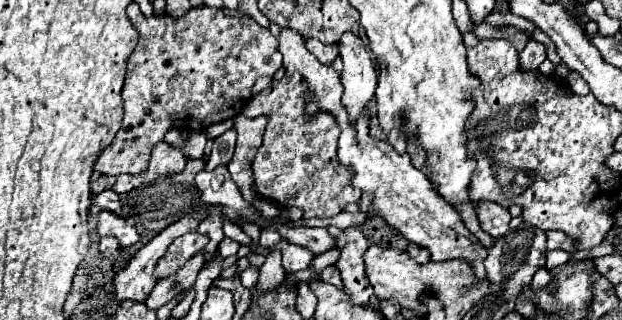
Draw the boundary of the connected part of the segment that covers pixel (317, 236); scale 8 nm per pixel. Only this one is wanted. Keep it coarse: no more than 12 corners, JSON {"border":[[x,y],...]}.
{"border":[[277,227],[289,243],[315,255],[335,247],[327,229]]}

